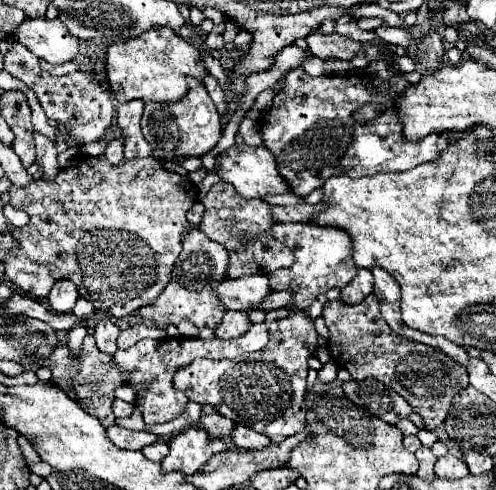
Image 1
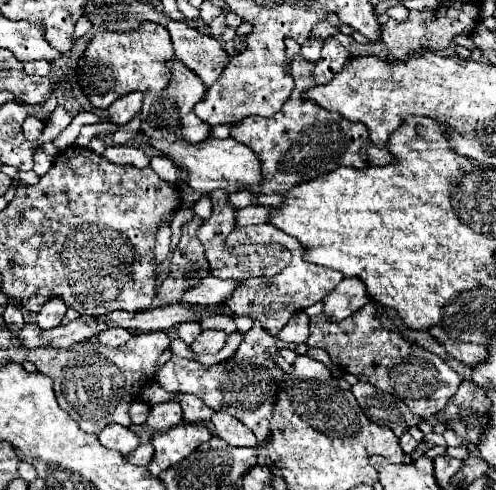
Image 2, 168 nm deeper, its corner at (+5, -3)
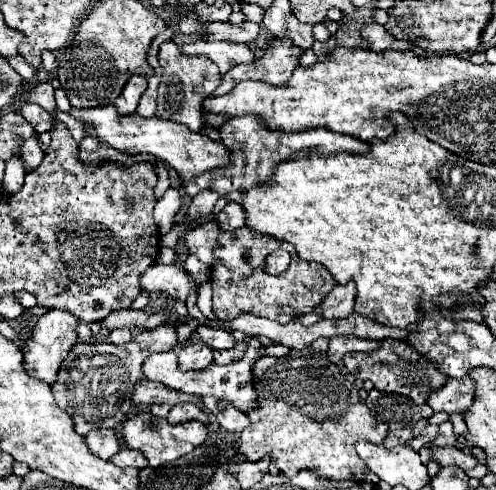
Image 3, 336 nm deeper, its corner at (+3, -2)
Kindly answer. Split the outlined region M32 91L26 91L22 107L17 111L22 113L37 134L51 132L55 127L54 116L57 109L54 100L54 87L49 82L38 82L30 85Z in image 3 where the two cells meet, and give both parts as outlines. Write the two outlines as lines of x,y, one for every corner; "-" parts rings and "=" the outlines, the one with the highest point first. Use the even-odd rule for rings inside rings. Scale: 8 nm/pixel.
49,82
32,83
30,87
32,87
32,91
26,91
23,101
37,103
37,106
43,107
54,117
57,109
56,100
54,100
54,87
=
22,101
21,104
22,107
18,107
17,111
22,113
37,134
51,132
51,129
55,127
54,117
49,111
37,106
37,103

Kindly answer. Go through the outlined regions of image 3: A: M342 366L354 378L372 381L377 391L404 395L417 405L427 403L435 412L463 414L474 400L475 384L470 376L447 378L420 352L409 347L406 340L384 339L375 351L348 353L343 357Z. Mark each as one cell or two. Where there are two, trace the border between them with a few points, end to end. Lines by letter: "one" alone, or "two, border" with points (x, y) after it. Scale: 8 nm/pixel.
A: two, border (447, 378), (441, 386), (436, 387), (426, 397), (427, 402)

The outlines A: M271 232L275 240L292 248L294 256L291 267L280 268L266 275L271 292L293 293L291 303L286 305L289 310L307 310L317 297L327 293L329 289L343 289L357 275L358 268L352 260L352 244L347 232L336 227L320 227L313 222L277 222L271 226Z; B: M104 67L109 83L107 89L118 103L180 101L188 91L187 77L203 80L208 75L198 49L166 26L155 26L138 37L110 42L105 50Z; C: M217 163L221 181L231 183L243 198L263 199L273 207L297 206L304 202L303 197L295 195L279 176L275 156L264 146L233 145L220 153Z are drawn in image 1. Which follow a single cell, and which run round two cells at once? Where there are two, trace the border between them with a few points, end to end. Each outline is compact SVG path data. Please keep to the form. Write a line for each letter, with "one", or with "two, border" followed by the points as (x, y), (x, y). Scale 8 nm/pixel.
A: one
B: one
C: two, border (291, 192), (266, 194), (262, 198)

